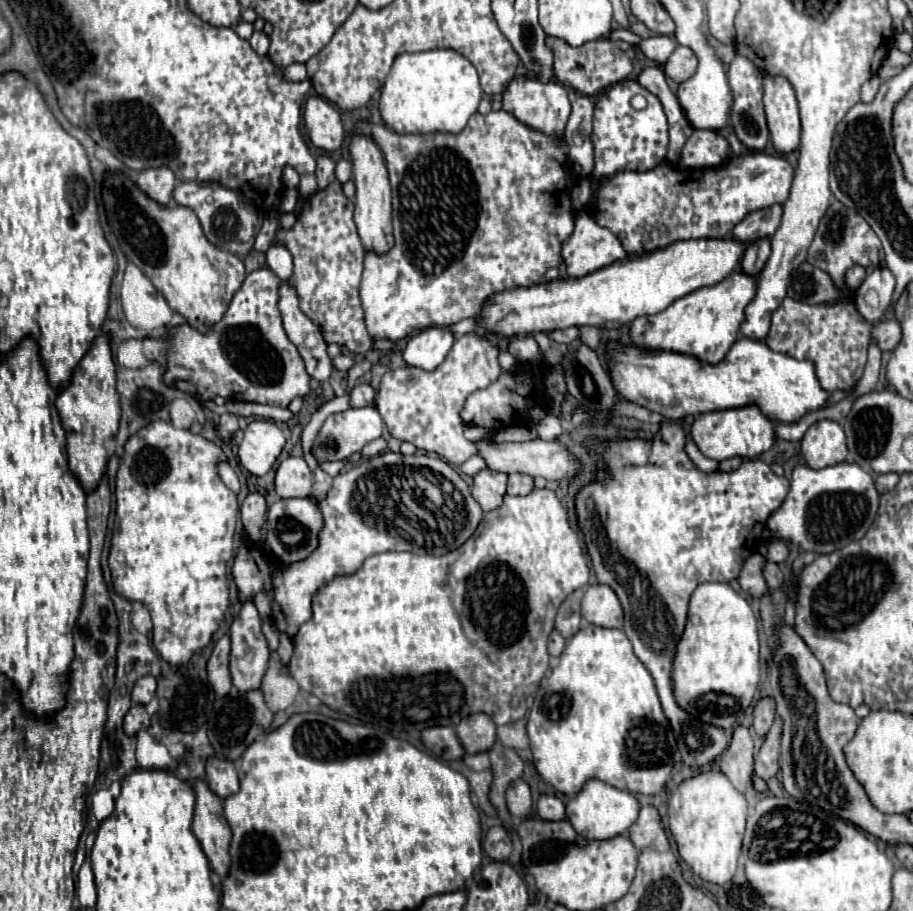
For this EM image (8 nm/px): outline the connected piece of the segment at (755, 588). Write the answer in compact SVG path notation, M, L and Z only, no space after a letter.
M752 553L746 559L746 563L744 563L742 571L740 571L738 583L740 583L742 591L746 591L752 597L762 597L762 595L768 593L768 585L766 585L764 577L762 577L764 565L766 565L766 557L760 555L760 553Z

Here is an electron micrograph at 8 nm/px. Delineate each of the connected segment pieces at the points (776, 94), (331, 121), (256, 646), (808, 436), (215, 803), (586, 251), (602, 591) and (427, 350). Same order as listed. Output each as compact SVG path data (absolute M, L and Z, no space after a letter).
M764 75L764 109L772 143L780 153L798 149L800 143L800 117L798 103L790 81L782 75Z
M310 95L304 105L304 127L314 147L328 153L344 143L344 127L338 111L320 95Z
M252 601L242 605L240 615L234 619L232 627L230 627L230 675L232 675L232 683L238 691L252 691L260 687L260 681L264 677L264 671L268 667L268 645L266 645L266 637L262 635L260 629L260 615L254 607Z
M822 419L814 423L802 437L802 457L812 469L838 465L846 459L846 435L840 423Z
M198 779L194 785L196 805L194 805L194 823L192 831L198 837L212 869L226 877L230 867L230 855L228 855L228 843L230 843L230 831L228 823L224 819L224 807L222 799L208 789L208 783Z
M588 213L576 215L572 239L564 243L562 257L570 277L584 277L618 259L626 257L620 239L606 227L600 227Z
M590 585L582 597L582 617L598 627L622 627L624 613L616 593L608 585Z
M428 327L408 339L402 359L412 367L432 371L446 359L452 343L454 335L446 327Z

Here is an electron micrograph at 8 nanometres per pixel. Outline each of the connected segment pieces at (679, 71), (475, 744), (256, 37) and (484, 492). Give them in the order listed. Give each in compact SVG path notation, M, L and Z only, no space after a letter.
M678 45L674 49L674 53L670 55L670 59L664 65L664 71L668 77L672 77L676 83L692 77L696 73L698 67L698 59L694 55L694 51L690 47L682 47Z
M476 713L462 719L456 725L456 733L468 755L488 751L496 741L496 725L484 713Z
M256 31L256 33L250 37L250 45L252 45L252 49L254 49L258 55L266 55L266 53L268 53L268 45L270 45L268 35L266 35L264 31Z
M482 469L474 475L472 495L480 503L484 513L496 509L502 503L502 497L506 493L506 483L508 483L508 475L498 471Z

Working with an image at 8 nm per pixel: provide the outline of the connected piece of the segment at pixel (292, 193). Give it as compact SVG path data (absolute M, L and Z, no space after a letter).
M297 188L287 189L282 195L281 199L281 212L282 213L291 213L294 212L296 208L300 194Z

